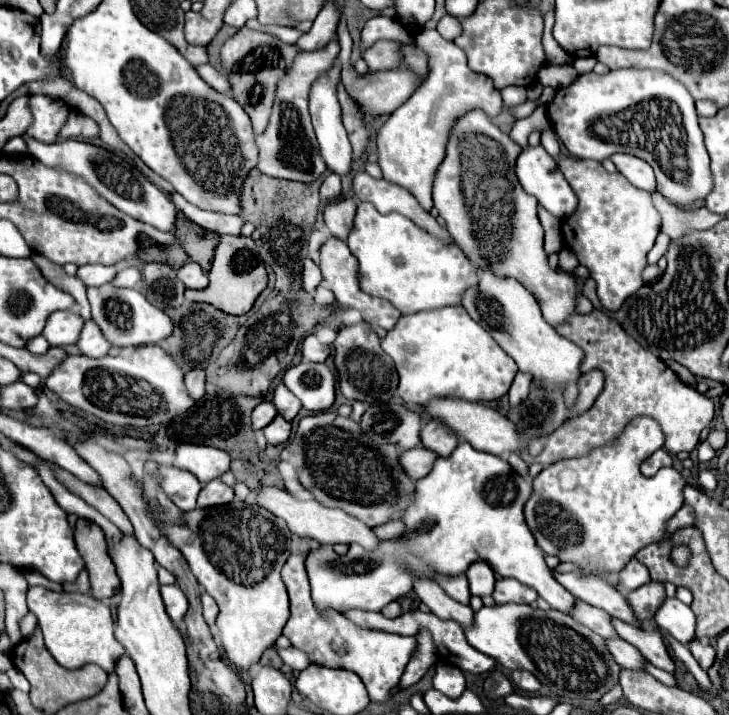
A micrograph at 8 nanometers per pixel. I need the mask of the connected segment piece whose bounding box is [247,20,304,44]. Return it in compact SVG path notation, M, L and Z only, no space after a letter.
M251 20L251 22L247 22L247 26L249 26L249 28L257 28L257 30L273 34L274 36L277 36L277 38L279 38L282 42L287 44L296 43L297 40L304 34L304 32L291 27L265 26L259 24L257 20Z

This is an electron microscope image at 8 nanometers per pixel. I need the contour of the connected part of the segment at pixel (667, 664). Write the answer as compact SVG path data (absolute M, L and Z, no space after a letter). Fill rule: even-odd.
M611 618L611 622L613 622L613 628L617 630L617 634L623 640L627 640L629 644L633 644L641 652L641 656L645 660L649 660L651 664L655 664L657 668L663 668L667 672L675 670L675 664L667 656L667 648L665 648L663 638L661 638L661 634L657 630L653 630L653 628L643 630L643 628L637 628L633 624L625 624L625 622L617 620L617 618Z

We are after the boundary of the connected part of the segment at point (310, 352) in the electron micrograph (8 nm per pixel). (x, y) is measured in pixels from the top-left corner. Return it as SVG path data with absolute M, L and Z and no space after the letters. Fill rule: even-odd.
M313 334L307 336L301 344L301 352L303 352L303 360L309 362L325 362L331 354L331 346L323 346Z

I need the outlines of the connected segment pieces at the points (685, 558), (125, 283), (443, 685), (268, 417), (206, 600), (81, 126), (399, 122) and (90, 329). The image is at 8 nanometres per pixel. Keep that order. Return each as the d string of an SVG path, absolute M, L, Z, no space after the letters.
M675 546L673 552L671 552L671 560L677 564L677 566L687 566L689 564L689 548L687 546Z
M133 266L123 268L123 270L115 276L115 280L113 280L111 284L113 284L113 286L123 286L123 288L141 288L141 284L143 284L141 270L139 270L139 268L133 268Z
M439 662L433 676L433 688L449 698L459 698L467 688L466 678L457 666L449 662Z
M263 400L263 402L253 410L253 428L255 428L255 430L265 428L275 416L277 416L277 408L273 406L273 402Z
M201 594L201 602L203 602L203 616L205 616L207 624L209 624L209 626L213 626L213 624L215 624L215 618L217 618L219 608L217 608L215 600L213 600L209 594Z
M71 110L58 136L62 139L93 139L99 136L99 126L85 114Z
M423 28L417 34L415 44L427 54L429 74L415 94L381 126L377 132L377 148L379 166L385 180L407 188L425 210L431 210L433 178L437 174L437 166L441 166L445 160L447 136L455 126L455 120L475 108L495 118L503 110L503 98L493 86L493 80L469 70L465 52L453 42L445 40L437 30Z
M93 320L85 322L77 346L79 346L79 350L81 350L85 356L89 356L89 358L101 358L101 356L105 356L105 354L109 352L109 348L111 348L109 340L101 334L101 328L99 328Z

